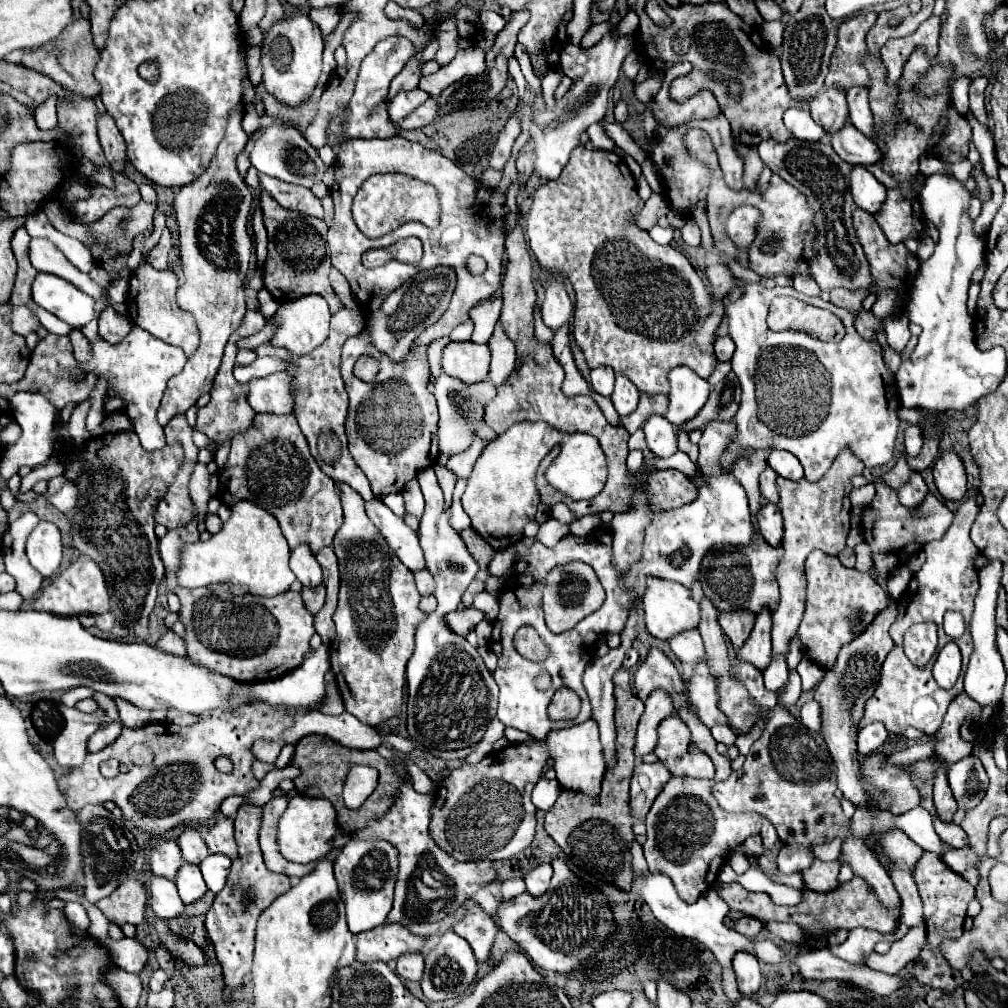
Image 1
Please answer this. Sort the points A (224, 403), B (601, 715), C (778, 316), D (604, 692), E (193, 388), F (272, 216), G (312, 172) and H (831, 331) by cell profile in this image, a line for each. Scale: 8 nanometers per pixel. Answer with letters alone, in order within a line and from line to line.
A
B D
C H
E
F
G

